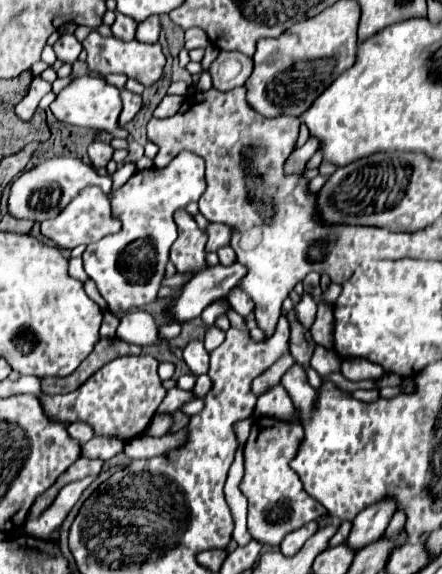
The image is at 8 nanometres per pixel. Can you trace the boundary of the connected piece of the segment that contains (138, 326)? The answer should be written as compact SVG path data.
M133 310L127 312L117 328L117 338L129 344L157 344L159 334L157 334L157 324L153 322L151 314L143 310Z

